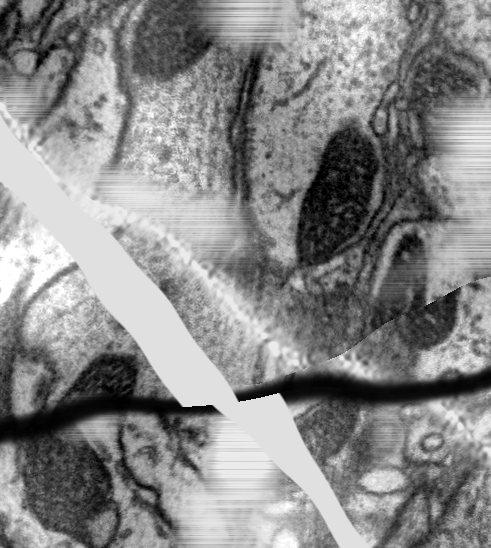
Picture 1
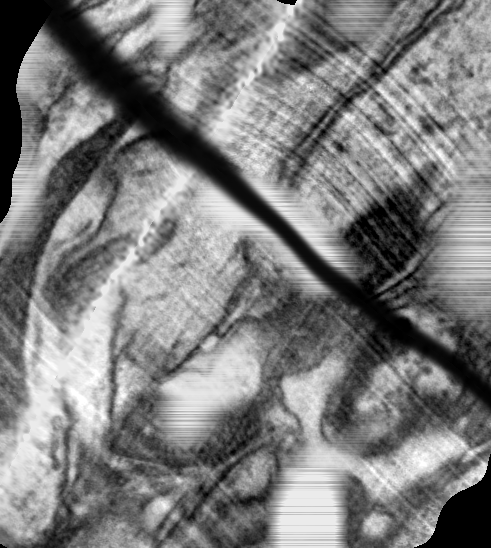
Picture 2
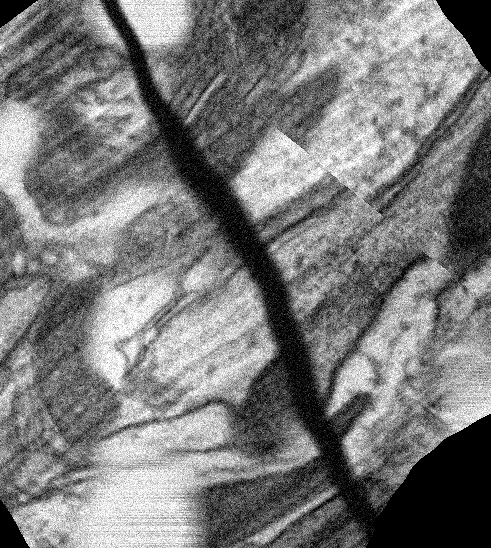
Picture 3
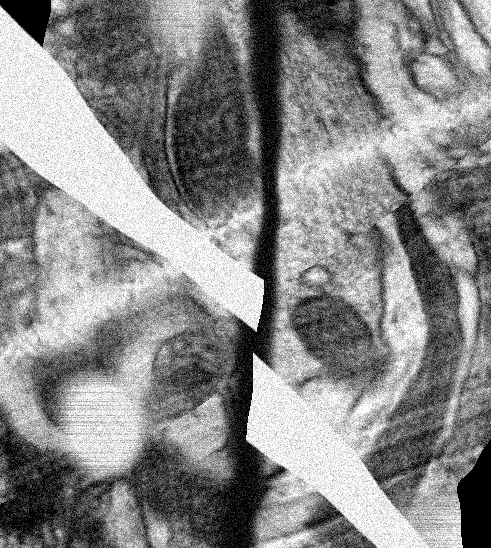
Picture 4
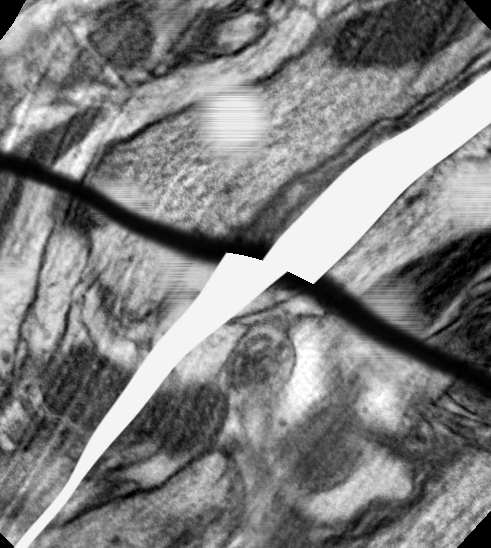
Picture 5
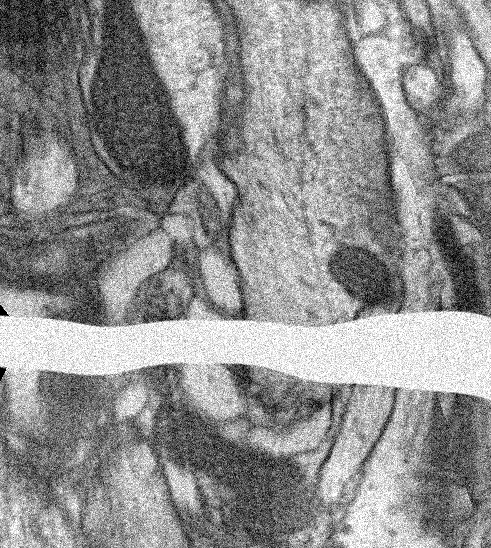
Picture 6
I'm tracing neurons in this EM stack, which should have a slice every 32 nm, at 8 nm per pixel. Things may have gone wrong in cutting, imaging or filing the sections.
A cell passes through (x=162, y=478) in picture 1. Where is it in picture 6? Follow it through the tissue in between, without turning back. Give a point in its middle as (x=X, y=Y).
(x=372, y=400)

